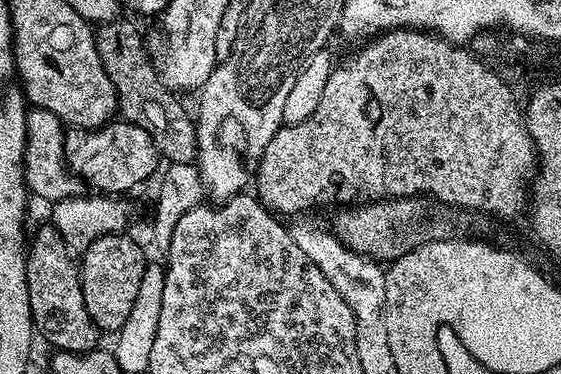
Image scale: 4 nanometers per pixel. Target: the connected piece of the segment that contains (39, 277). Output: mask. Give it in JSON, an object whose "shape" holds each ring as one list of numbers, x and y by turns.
{"shape":[[50,224,37,227,35,235,32,238,30,235,25,253,27,255,27,287,29,288,31,321,38,337,40,334,49,345,55,346,51,348,59,352,84,354,87,350,96,349,100,345,101,331,85,308,85,296,79,279,80,263,73,251,65,244,65,240,61,240,61,232,57,232,57,228]]}

